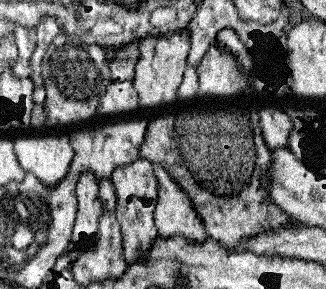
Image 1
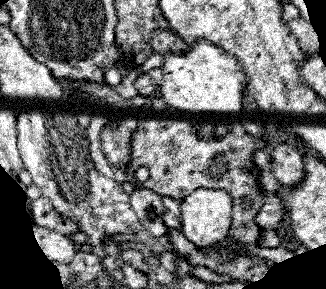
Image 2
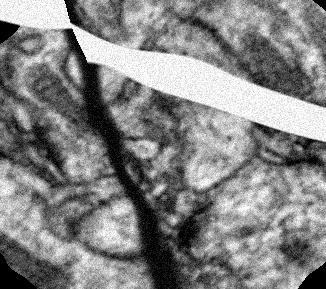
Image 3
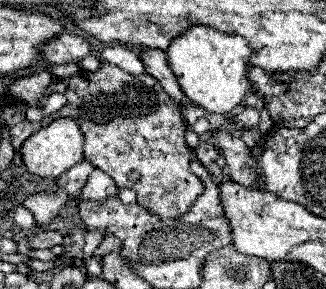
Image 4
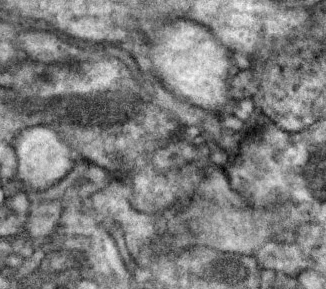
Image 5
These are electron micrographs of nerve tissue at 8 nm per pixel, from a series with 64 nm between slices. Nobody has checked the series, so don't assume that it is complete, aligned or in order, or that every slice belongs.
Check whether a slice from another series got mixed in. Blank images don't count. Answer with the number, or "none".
1

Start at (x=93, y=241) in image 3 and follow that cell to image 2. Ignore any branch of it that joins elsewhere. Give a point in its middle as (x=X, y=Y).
(x=202, y=79)

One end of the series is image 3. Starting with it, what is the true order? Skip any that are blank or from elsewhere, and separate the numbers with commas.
3, 5, 4, 2

